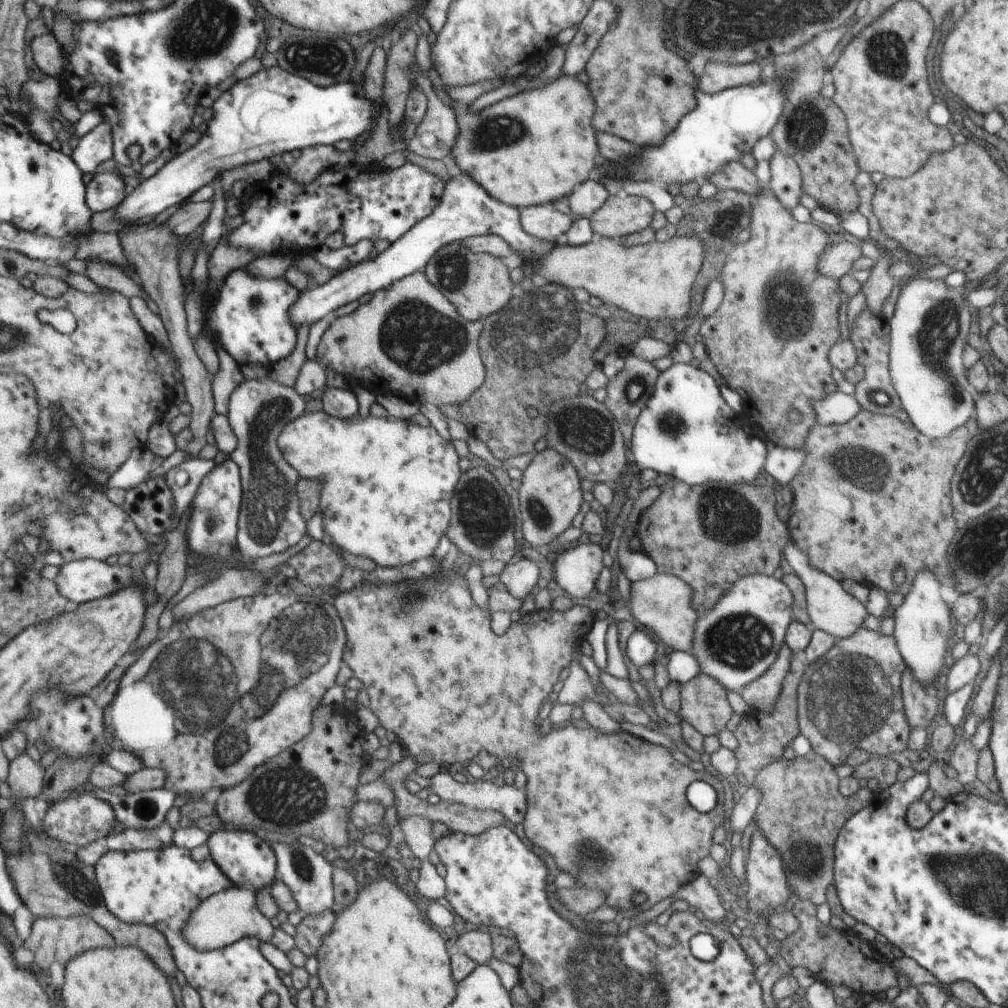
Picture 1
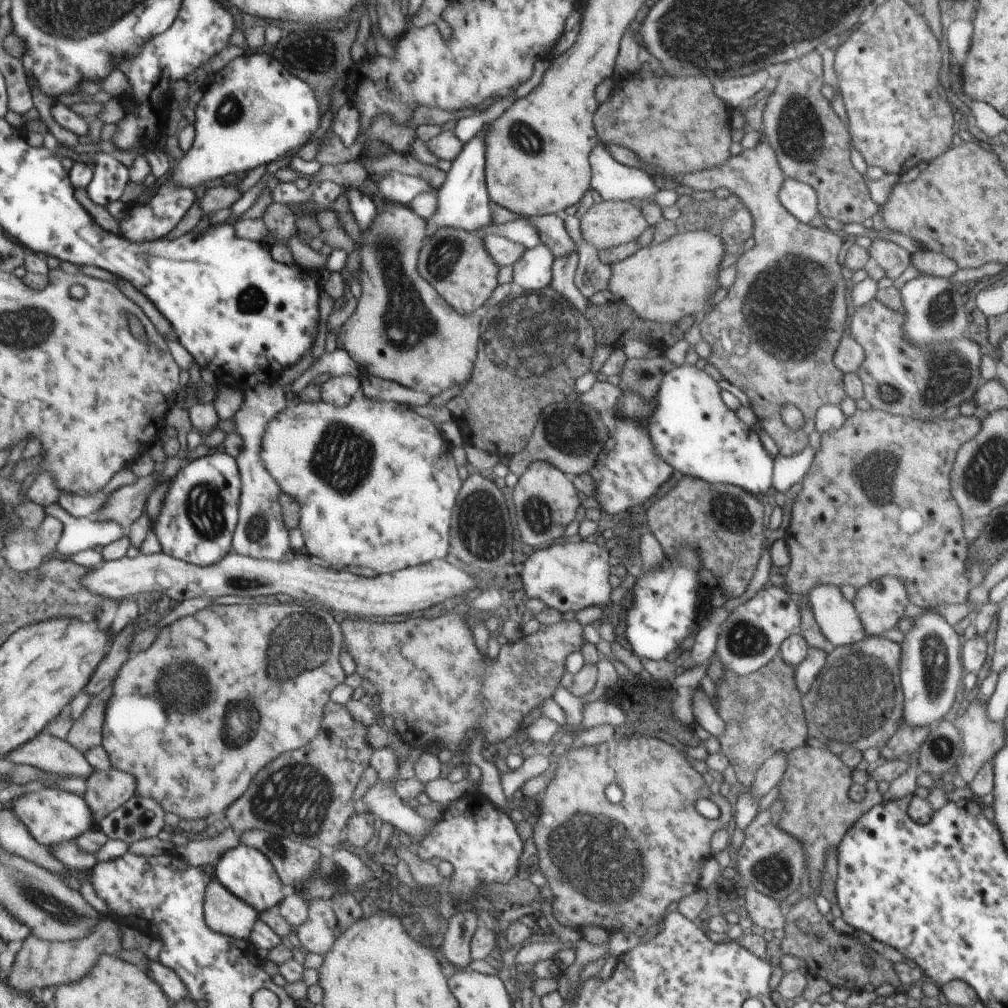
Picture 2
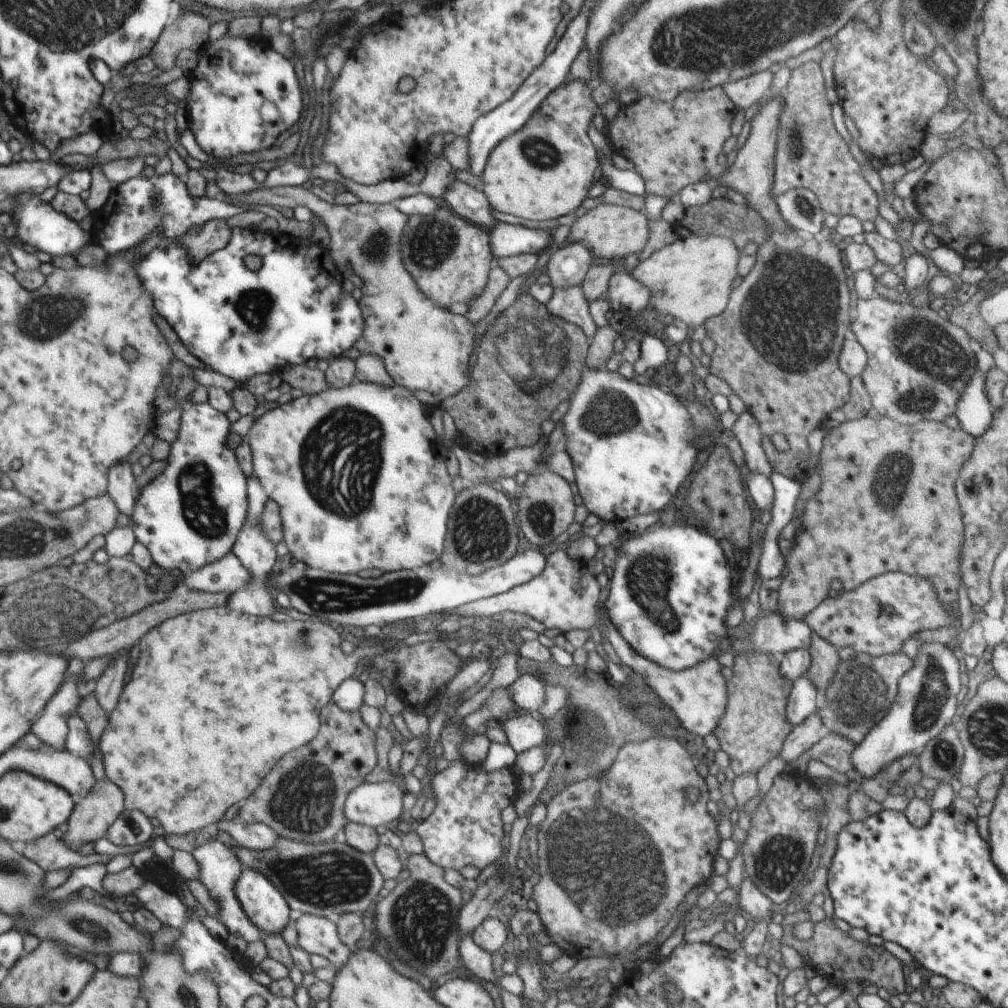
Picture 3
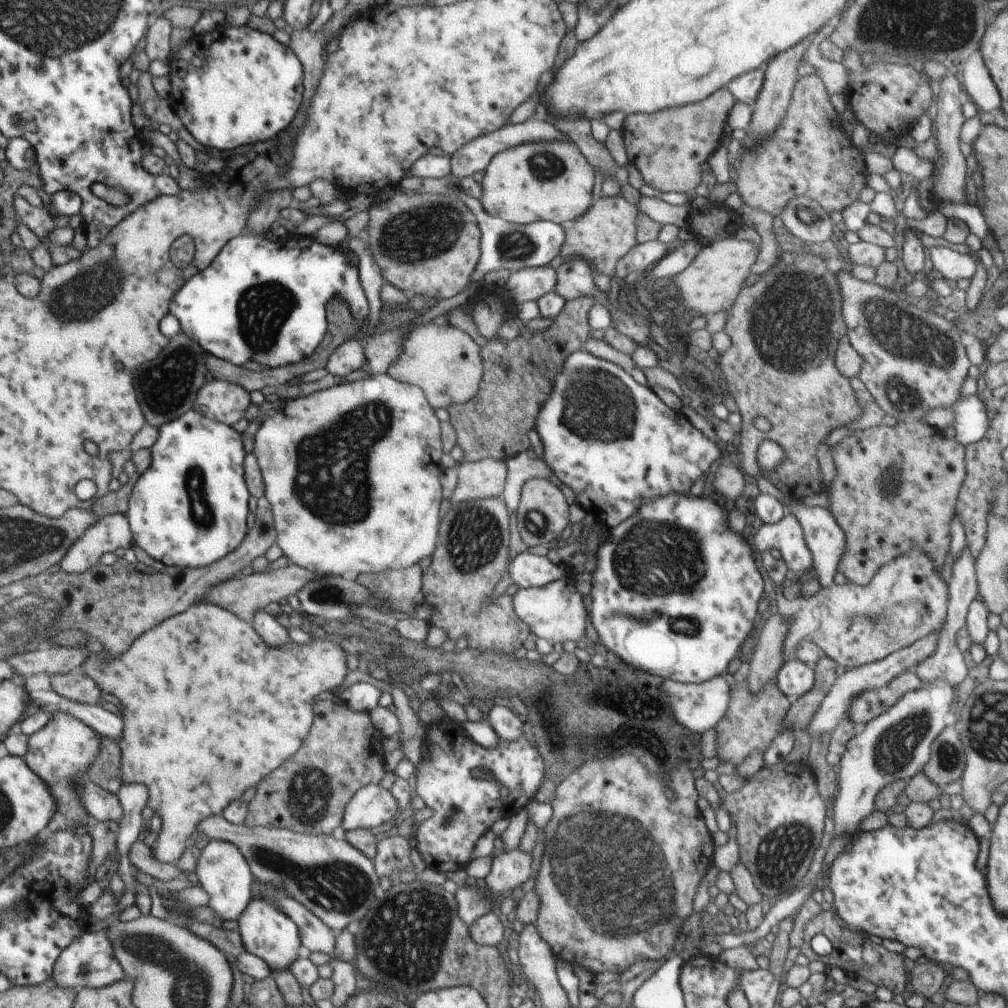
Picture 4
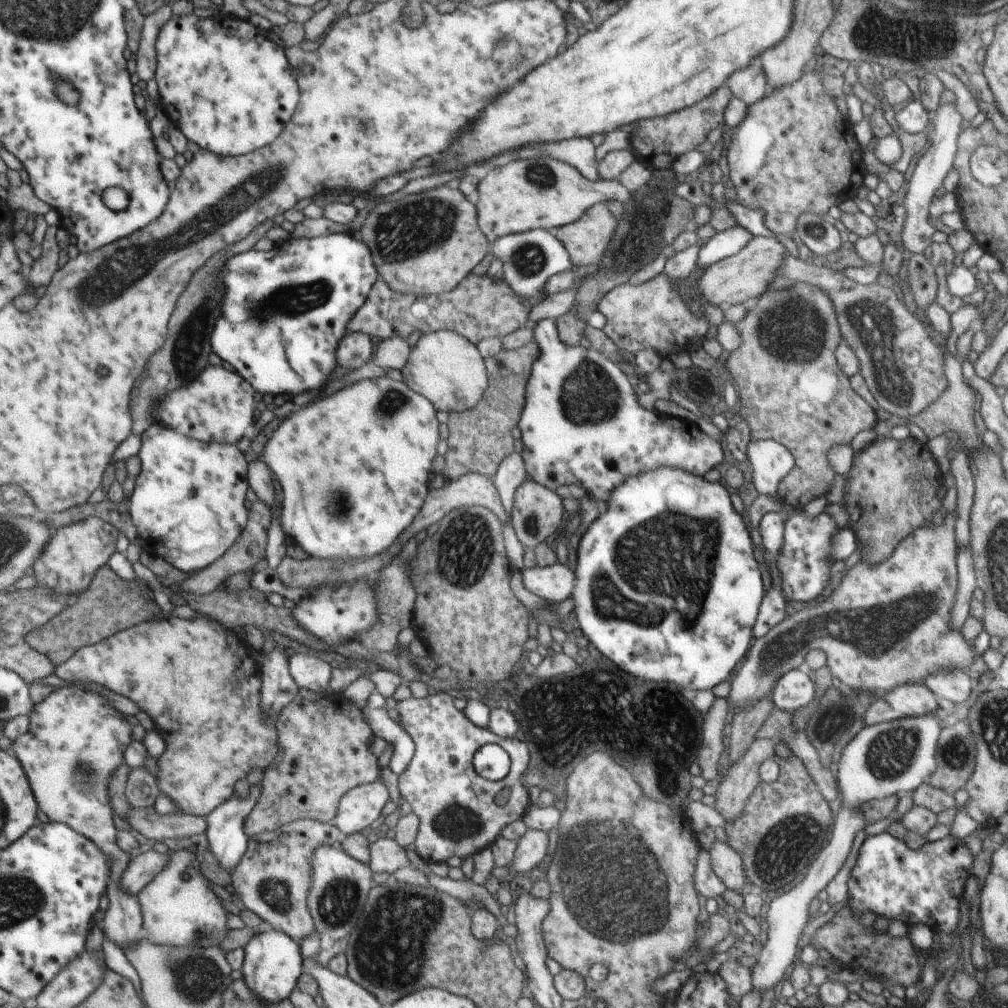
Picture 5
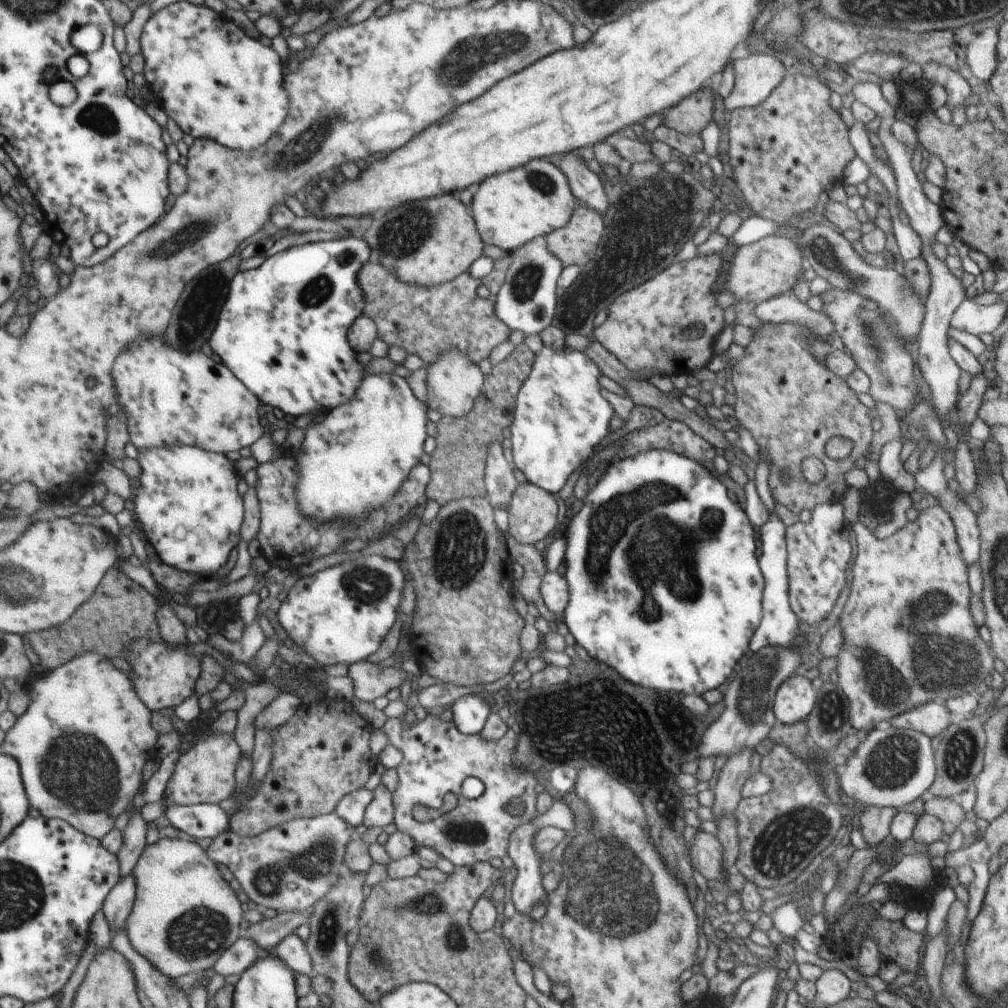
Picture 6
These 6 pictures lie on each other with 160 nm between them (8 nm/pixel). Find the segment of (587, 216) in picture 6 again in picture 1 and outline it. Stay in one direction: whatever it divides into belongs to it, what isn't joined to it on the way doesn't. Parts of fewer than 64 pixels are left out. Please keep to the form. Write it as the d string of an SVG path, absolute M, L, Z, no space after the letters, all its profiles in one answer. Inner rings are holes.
M621 192L610 195L589 220L596 237L620 239L651 226L654 214L656 208L648 198Z

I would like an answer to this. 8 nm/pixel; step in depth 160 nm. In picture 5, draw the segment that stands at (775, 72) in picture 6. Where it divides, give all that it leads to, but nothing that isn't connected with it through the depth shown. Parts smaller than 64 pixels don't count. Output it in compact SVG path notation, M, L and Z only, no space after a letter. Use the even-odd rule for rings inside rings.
M755 59L747 67L733 72L726 85L734 97L743 100L747 105L751 105L764 98L767 82L761 61Z

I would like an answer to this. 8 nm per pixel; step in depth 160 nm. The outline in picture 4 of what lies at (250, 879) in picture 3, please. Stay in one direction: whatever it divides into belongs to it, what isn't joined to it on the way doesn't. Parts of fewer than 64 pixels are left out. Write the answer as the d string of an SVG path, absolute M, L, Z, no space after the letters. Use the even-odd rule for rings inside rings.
M259 895L252 897L237 921L244 949L250 954L262 958L272 973L288 970L296 962L299 950L303 948L297 925L292 922L292 918L286 916L284 910L280 912L280 908L276 908L276 904L272 904L272 900L264 900Z

